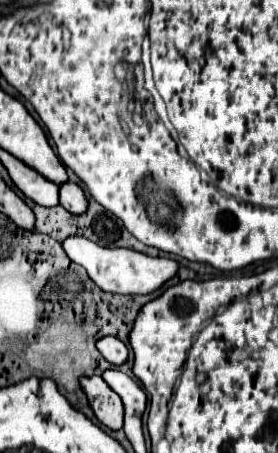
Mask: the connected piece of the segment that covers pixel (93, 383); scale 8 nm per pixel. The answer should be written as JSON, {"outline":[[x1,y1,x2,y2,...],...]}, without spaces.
{"outline":[[81,376,79,382,97,420,111,430,119,430,123,426,121,398,117,398,117,394,105,386,105,380,101,376]]}

